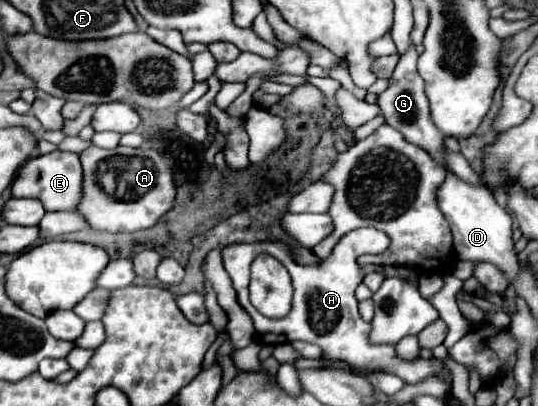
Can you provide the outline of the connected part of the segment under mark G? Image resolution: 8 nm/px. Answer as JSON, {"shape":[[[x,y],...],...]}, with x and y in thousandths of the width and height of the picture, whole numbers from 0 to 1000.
{"shape":[[[762,108],[758,128],[743,138],[743,153],[725,192],[725,212],[703,236],[703,261],[717,291],[717,300],[725,300],[729,315],[736,315],[740,325],[747,325],[747,335],[762,350],[781,360],[784,369],[792,369],[829,424],[836,424],[836,414],[829,409],[829,369],[825,369],[825,335],[822,325],[803,305],[799,296],[799,266],[796,266],[796,241],[788,232],[788,202],[773,177],[773,148],[777,148],[777,128],[770,118],[770,108]]]}

